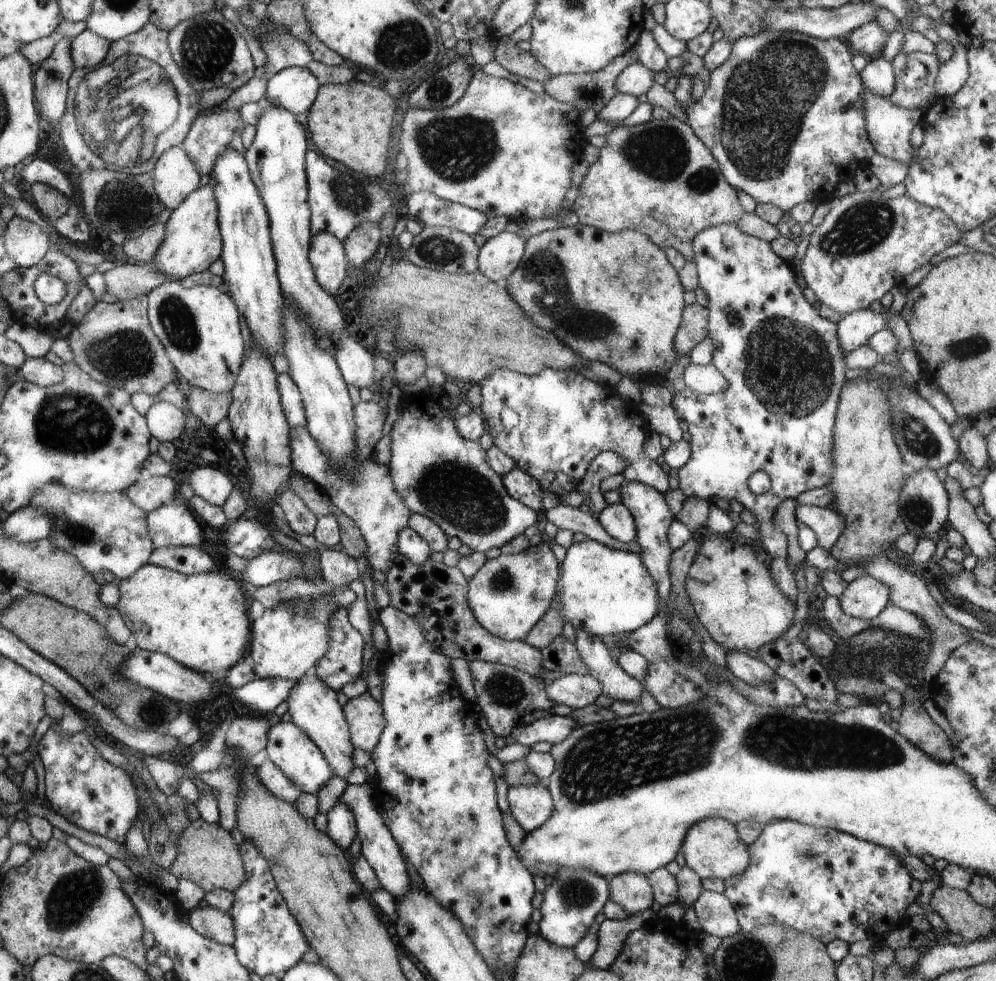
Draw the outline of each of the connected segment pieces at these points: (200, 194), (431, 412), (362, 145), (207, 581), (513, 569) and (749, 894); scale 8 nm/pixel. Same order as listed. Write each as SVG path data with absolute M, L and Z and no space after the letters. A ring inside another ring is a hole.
M206 184L191 192L182 203L176 207L166 223L165 239L158 252L150 262L160 272L168 275L171 280L186 278L188 275L205 271L222 256L223 241L219 224L219 207L215 196L215 188Z
M418 393L411 396L413 399L410 402L403 398L401 400L400 405L400 415L398 420L394 423L394 426L389 434L391 436L391 457L390 461L387 462L387 465L390 469L390 474L392 475L392 480L394 481L394 486L397 488L397 491L401 494L404 502L408 505L408 508L412 513L420 513L424 516L435 521L437 525L440 525L441 528L448 536L456 536L462 542L462 544L466 544L474 551L480 551L481 553L485 553L486 550L490 550L490 548L500 548L504 546L506 542L510 542L512 538L516 538L519 534L524 533L524 530L528 528L528 526L532 526L532 524L537 523L536 511L528 508L527 505L523 505L520 501L517 501L513 498L505 488L503 484L503 478L496 474L490 466L488 466L488 462L486 462L487 456L485 451L481 447L480 442L469 441L467 438L460 436L457 431L455 420L448 418L446 416L447 411L445 411L438 403L437 400L432 400L430 397L426 396L423 398Z
M351 81L338 85L320 85L317 97L314 99L305 118L305 127L311 136L312 146L319 149L325 157L336 160L340 166L352 171L358 176L380 178L388 166L390 154L390 132L392 132L392 118L396 112L394 98L384 90L384 84L374 88L370 83Z
M146 563L130 578L122 579L118 585L120 598L116 608L122 613L126 626L131 630L132 646L151 653L162 653L188 668L219 676L223 669L231 669L248 654L250 642L250 620L246 614L246 600L240 584L226 572L199 572L185 575Z
M543 542L515 555L501 554L495 559L488 559L469 579L467 601L476 620L490 634L505 641L524 641L554 600L558 578L560 566L552 550Z
M788 819L775 820L763 826L756 842L748 846L751 854L751 864L742 875L736 875L732 879L725 880L726 888L722 890L726 896L732 896L731 903L736 904L736 908L740 908L739 927L744 928L745 933L754 931L758 927L781 924L795 928L798 932L808 933L810 936L817 937L825 945L836 939L846 941L849 945L864 939L872 939L875 943L879 943L891 930L908 924L910 917L906 915L906 908L917 900L922 888L922 883L912 876L898 853L832 829L813 827L812 825L805 825Z

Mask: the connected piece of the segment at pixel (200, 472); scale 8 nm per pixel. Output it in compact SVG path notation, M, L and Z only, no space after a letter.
M211 465L194 469L188 476L188 482L196 495L221 507L236 486L217 466Z

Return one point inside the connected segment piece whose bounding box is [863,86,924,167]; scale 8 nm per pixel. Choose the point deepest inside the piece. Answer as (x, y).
(889, 127)

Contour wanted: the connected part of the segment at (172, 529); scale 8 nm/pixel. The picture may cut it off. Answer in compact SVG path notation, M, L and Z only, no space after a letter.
M180 499L147 514L149 533L156 547L196 547L204 544L204 530L187 503Z

